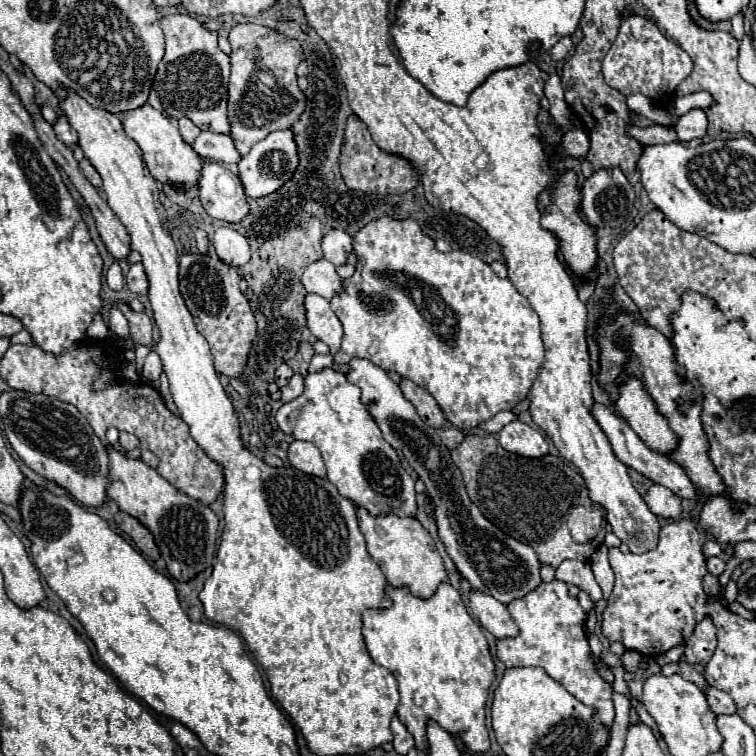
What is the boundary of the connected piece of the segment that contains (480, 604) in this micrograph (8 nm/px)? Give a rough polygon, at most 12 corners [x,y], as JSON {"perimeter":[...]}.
{"perimeter":[[464,577],[460,589],[470,613],[494,637],[520,631],[504,603],[476,591]]}

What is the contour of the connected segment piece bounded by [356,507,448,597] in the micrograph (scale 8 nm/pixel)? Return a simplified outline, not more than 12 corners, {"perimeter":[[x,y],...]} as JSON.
{"perimeter":[[356,507],[368,553],[390,585],[432,597],[448,579],[416,517]]}

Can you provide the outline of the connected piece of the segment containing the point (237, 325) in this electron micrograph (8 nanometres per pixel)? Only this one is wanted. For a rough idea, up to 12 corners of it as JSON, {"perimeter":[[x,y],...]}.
{"perimeter":[[180,257],[180,293],[216,371],[242,373],[256,319],[238,271]]}

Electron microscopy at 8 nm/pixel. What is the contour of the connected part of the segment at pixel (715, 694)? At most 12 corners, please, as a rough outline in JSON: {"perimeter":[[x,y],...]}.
{"perimeter":[[708,685],[704,695],[716,715],[736,713],[728,693]]}

